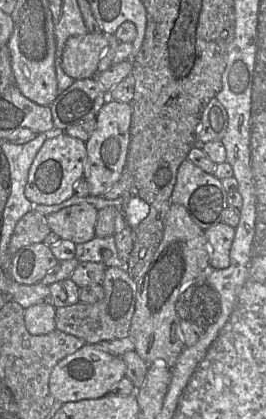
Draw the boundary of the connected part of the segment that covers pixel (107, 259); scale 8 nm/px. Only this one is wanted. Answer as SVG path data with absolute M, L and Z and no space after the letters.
M94 237L93 239L76 245L75 258L80 262L90 261L103 263L106 267L125 267L127 262L123 261L117 250L115 237Z

